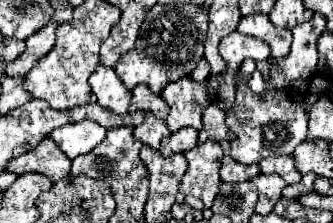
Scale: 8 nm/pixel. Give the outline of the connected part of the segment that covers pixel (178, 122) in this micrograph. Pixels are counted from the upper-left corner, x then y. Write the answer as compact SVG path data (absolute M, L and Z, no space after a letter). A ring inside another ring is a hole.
M189 76L167 84L161 92L161 98L169 104L171 112L167 116L167 126L171 132L177 132L183 126L193 126L201 130L201 114L209 106L209 94L205 82L195 82Z

